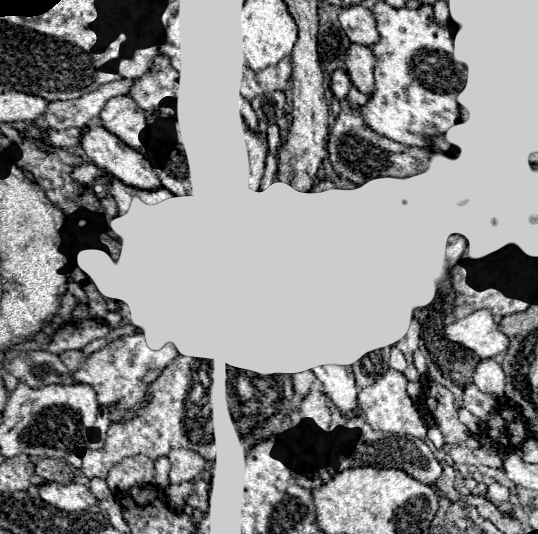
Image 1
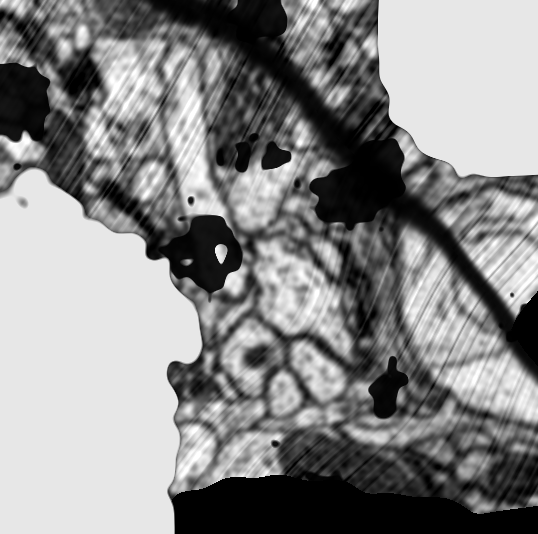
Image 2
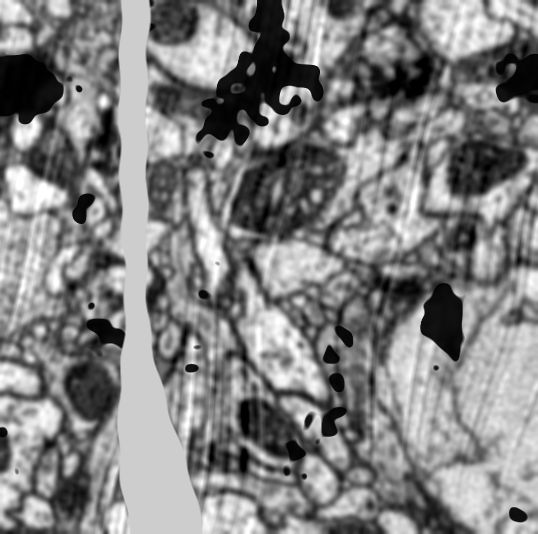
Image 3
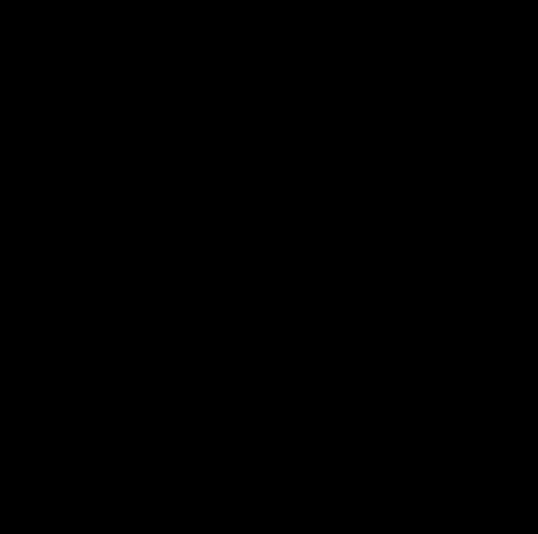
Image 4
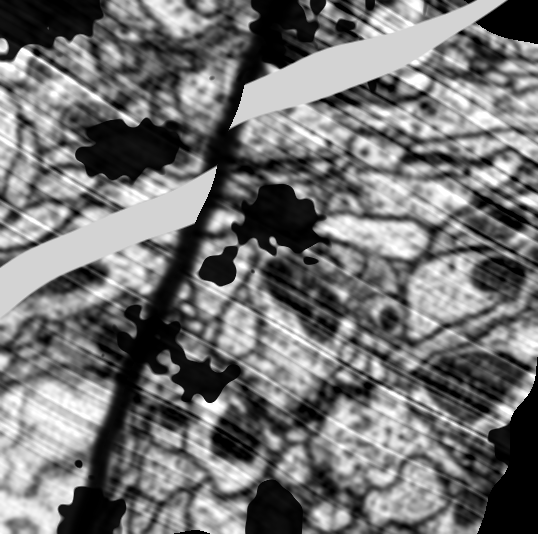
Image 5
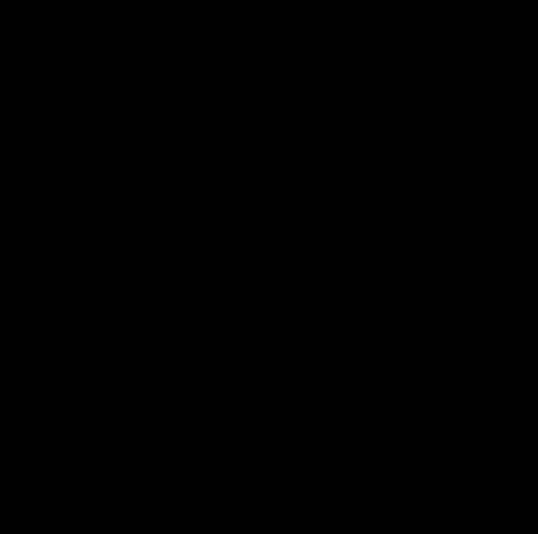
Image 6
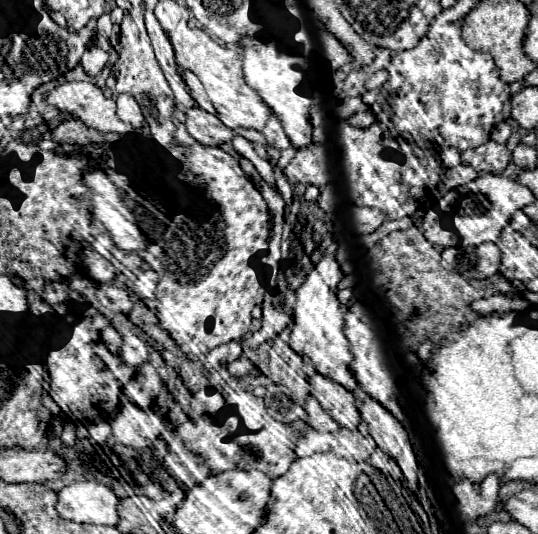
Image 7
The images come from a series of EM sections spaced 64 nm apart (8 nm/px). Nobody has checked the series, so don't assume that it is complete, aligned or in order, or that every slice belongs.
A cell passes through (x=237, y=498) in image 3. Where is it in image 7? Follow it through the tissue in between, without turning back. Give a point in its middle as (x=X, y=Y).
(x=221, y=513)

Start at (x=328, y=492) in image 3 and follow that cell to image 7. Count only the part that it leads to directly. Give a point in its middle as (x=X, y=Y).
(x=338, y=404)

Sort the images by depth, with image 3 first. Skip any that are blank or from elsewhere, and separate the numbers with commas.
3, 1, 2, 5, 7

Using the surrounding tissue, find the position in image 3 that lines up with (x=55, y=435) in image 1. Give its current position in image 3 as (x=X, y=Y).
(x=475, y=162)

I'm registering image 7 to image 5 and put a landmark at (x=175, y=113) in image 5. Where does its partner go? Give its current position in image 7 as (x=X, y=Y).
(x=234, y=337)

